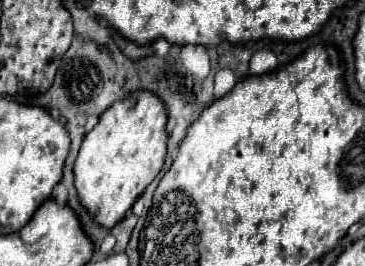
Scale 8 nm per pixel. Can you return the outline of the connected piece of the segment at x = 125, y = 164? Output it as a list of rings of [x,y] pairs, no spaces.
[[[132,91],[128,97],[110,105],[102,113],[100,123],[84,137],[84,143],[82,143],[76,163],[74,163],[74,181],[76,181],[80,203],[94,215],[94,219],[100,225],[102,223],[104,223],[104,227],[116,225],[130,211],[136,197],[160,173],[160,169],[164,165],[166,141],[168,141],[166,121],[168,121],[168,111],[158,95],[154,95],[150,91]]]

